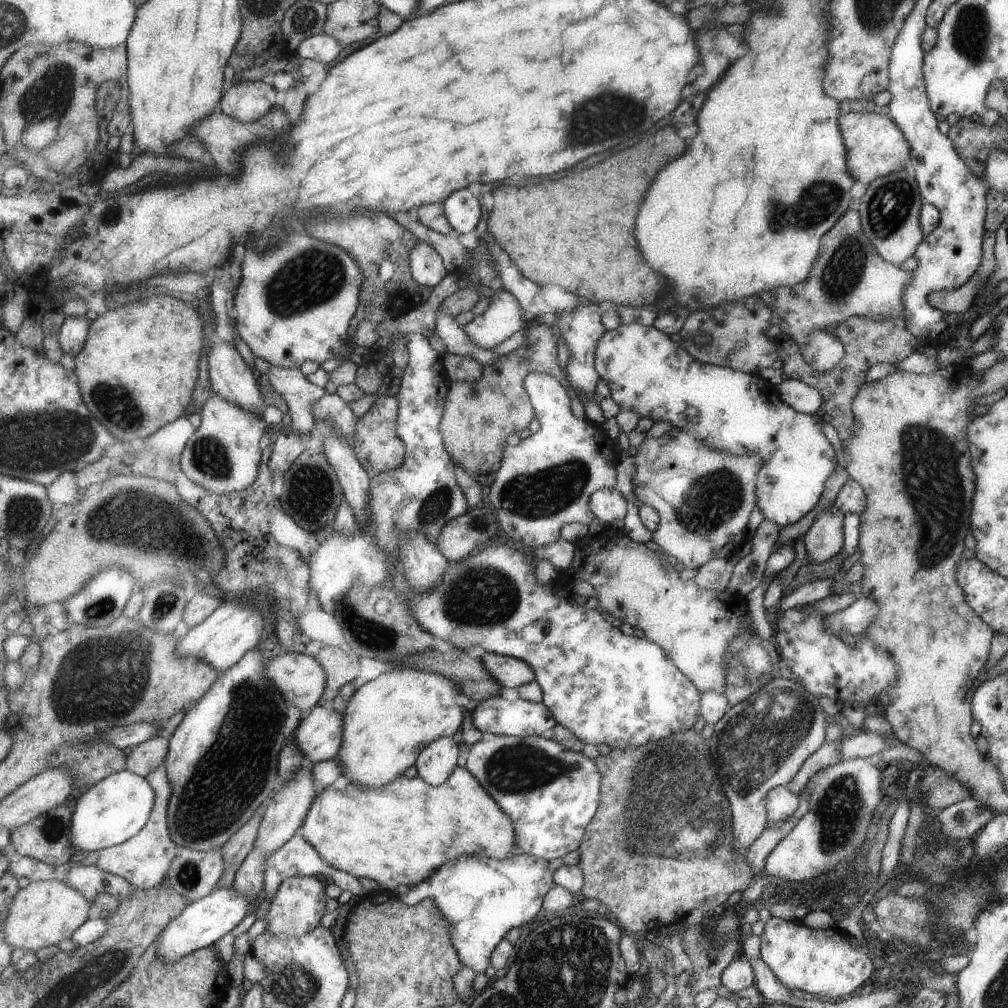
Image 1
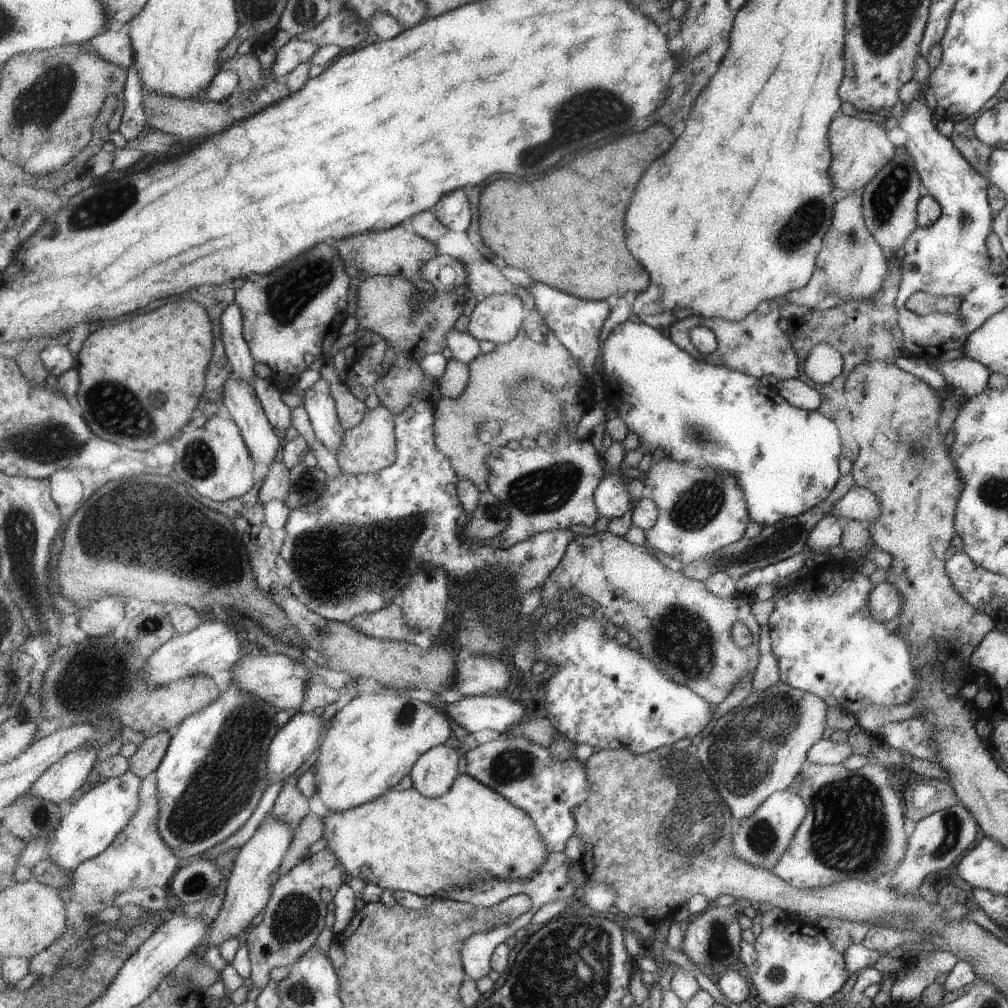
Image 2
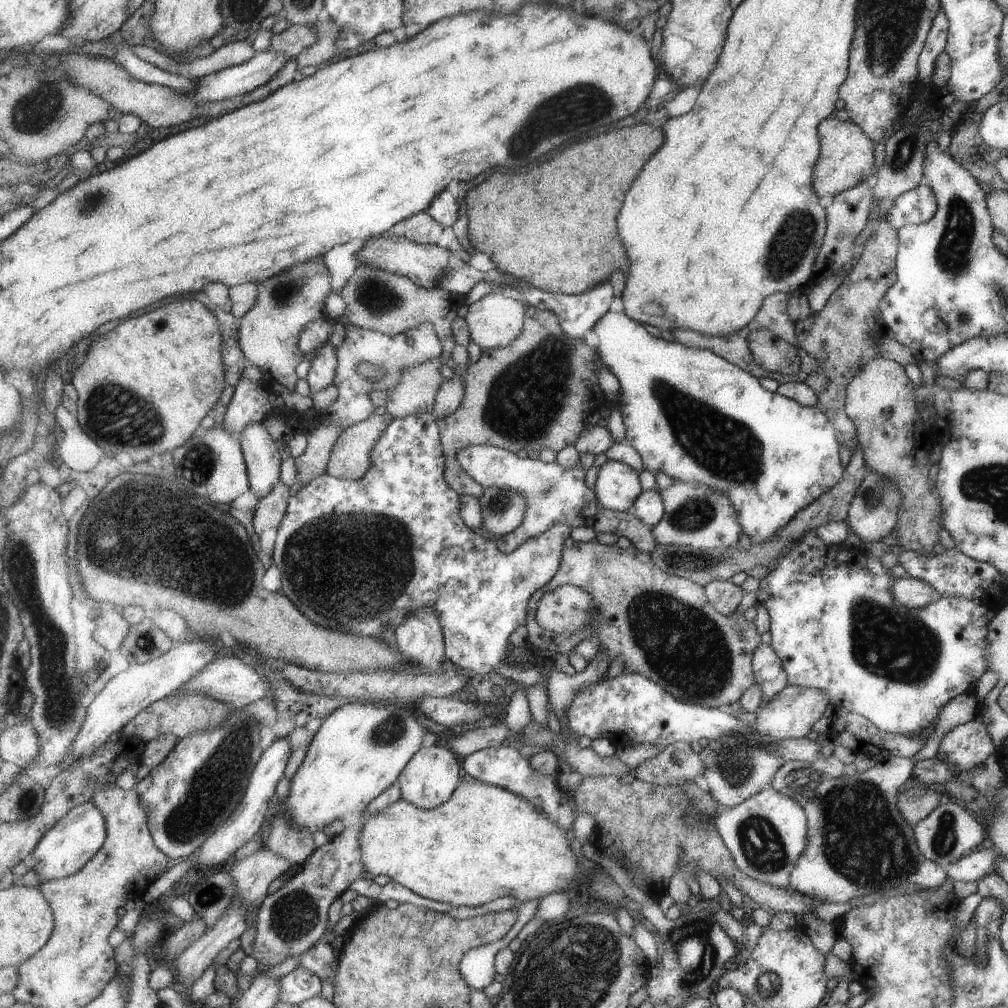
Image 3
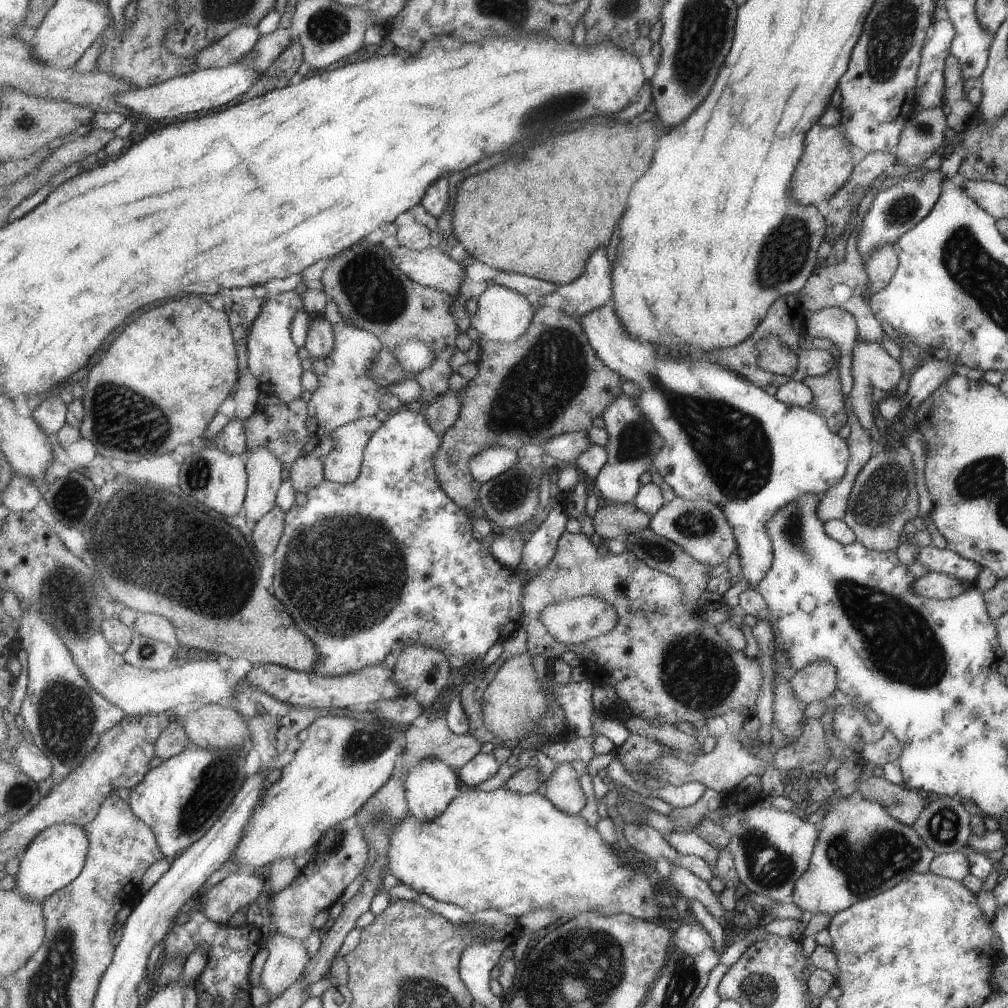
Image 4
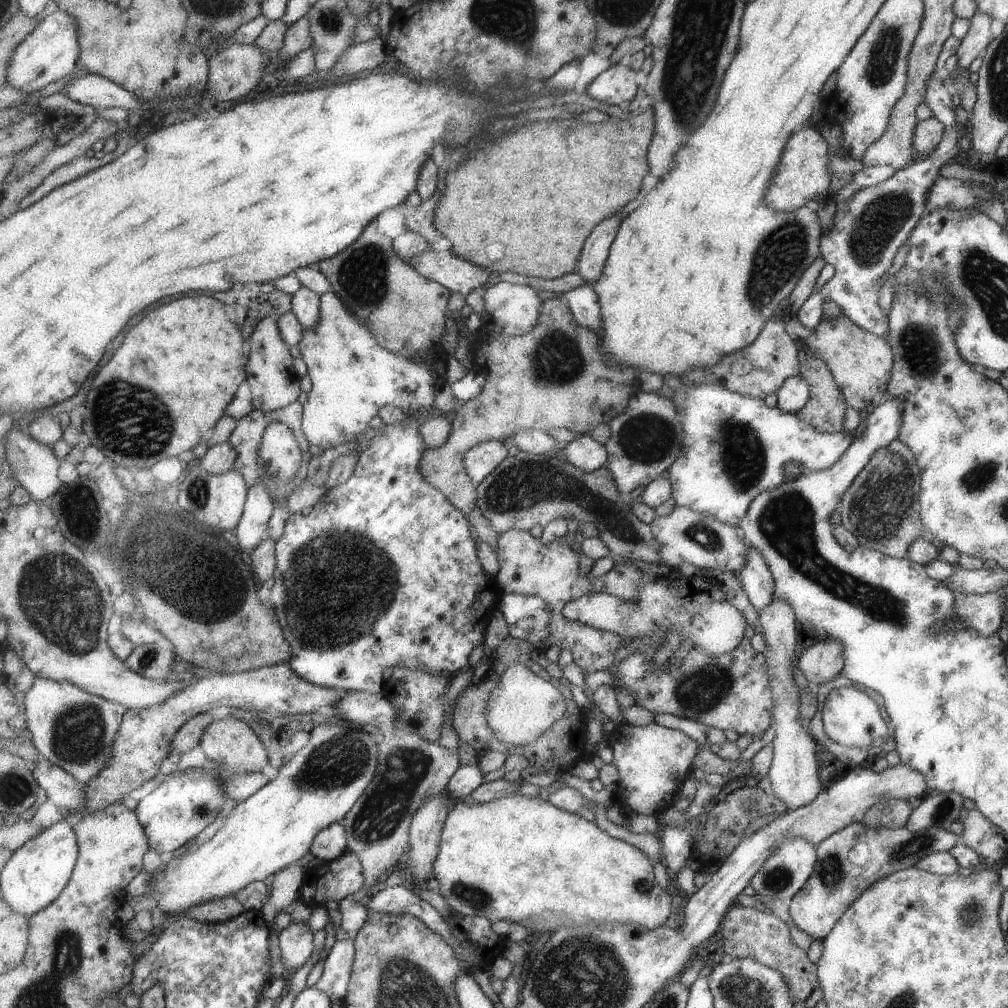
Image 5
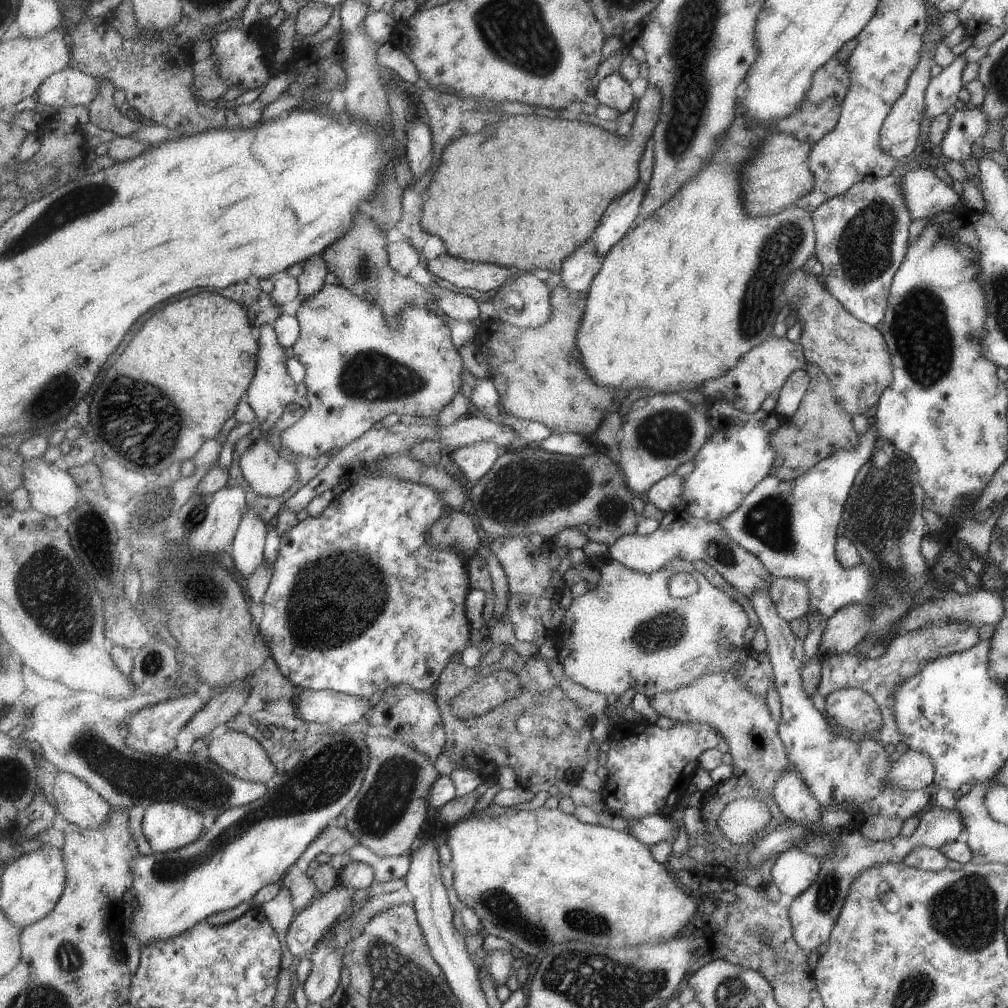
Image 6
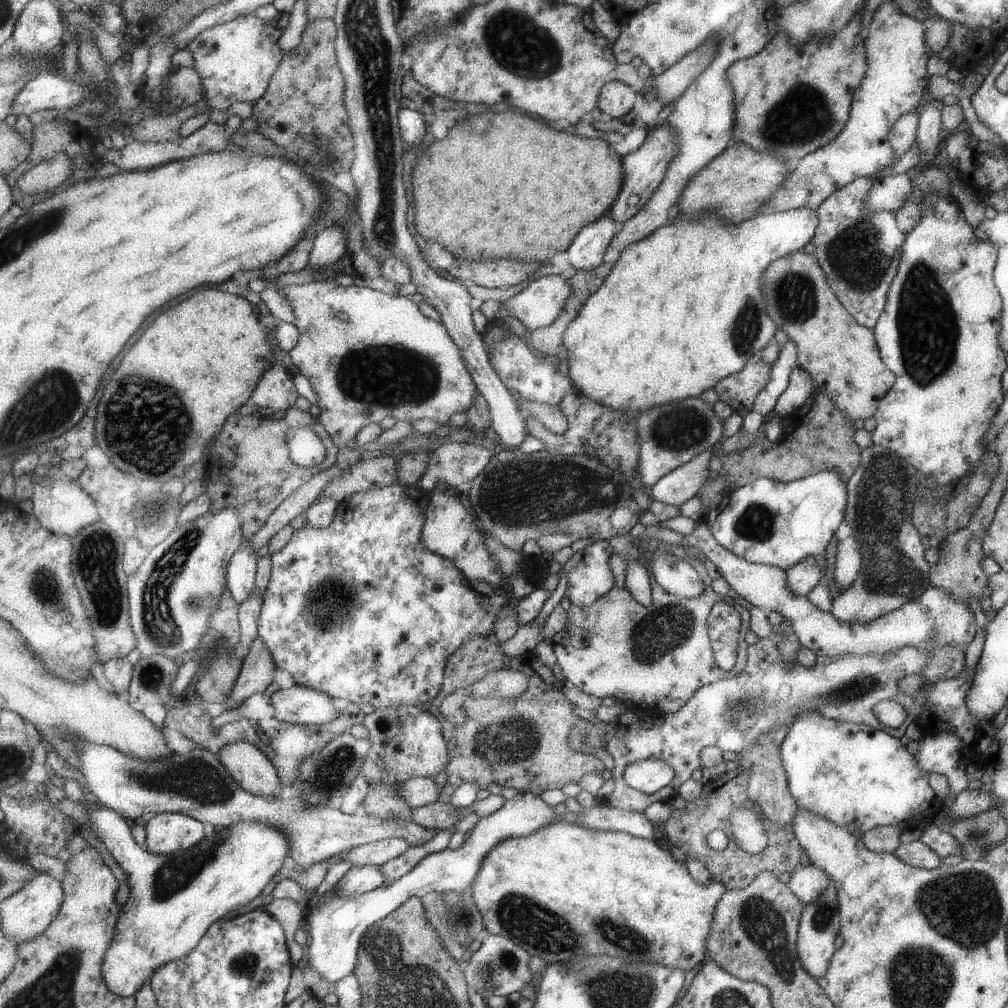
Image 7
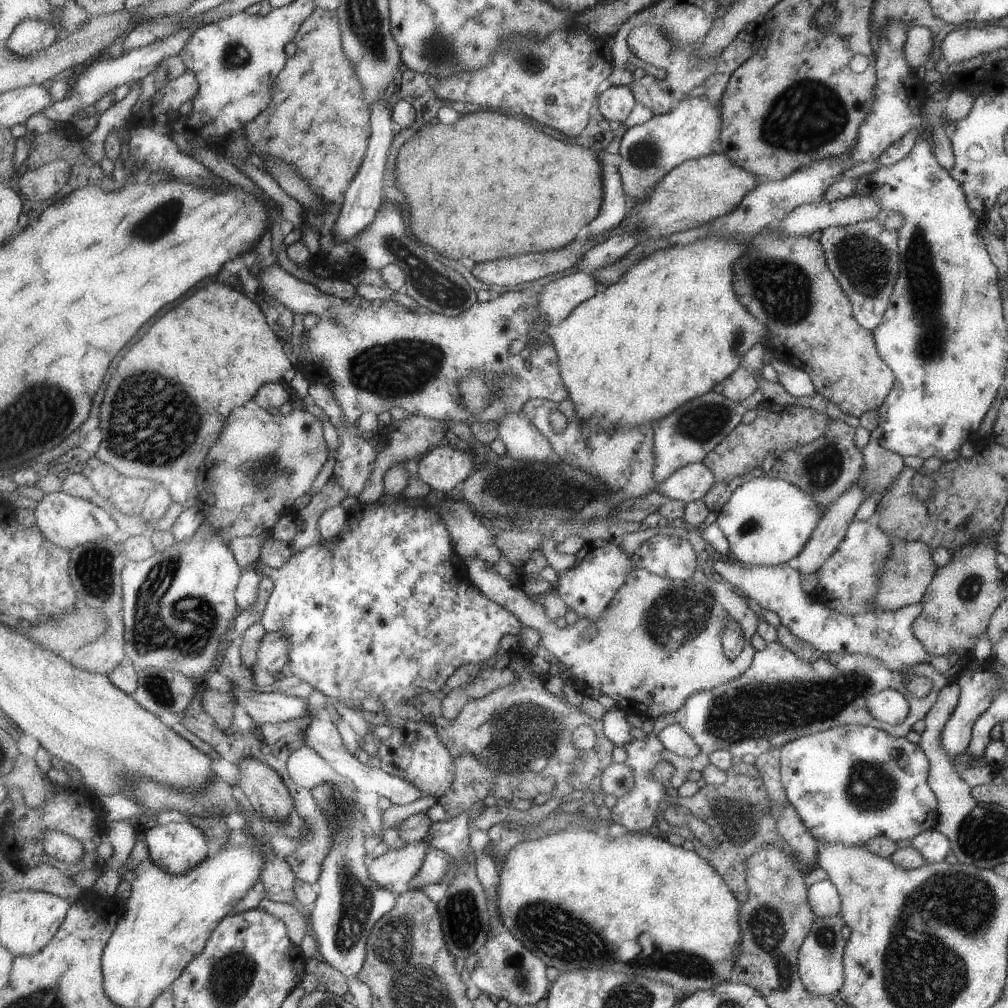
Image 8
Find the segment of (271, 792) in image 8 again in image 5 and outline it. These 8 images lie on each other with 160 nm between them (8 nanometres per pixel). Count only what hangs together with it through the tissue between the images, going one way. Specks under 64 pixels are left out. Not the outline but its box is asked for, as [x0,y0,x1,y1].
[200,714,269,773]

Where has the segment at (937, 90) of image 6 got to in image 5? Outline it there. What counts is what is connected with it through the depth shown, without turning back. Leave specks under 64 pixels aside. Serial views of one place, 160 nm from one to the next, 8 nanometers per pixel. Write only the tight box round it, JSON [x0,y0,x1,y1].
[957,12,993,69]

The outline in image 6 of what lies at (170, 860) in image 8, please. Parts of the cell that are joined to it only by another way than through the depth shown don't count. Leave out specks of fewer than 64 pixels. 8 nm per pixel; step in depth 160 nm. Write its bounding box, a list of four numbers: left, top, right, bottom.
[142,801,205,853]

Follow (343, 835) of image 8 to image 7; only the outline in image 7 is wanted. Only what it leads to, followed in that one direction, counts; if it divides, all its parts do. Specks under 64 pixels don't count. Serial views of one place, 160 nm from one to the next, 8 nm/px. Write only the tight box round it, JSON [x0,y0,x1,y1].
[306,792,655,986]

